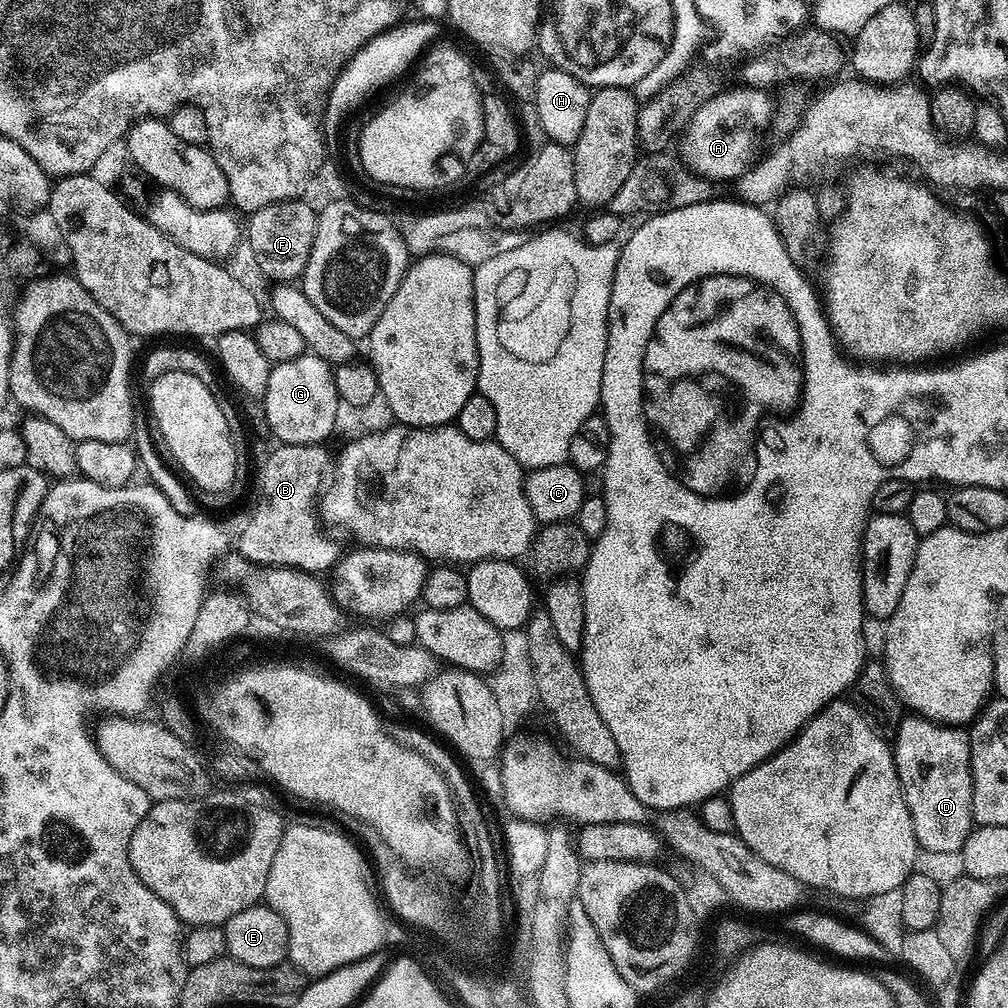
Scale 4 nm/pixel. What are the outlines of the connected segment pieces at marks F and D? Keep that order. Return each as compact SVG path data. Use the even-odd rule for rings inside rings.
M304 198L274 202L251 213L246 220L246 248L252 251L256 264L272 282L296 282L303 277L310 250L314 246L317 209L311 208Z
M908 714L901 719L894 737L894 755L896 773L902 786L902 794L906 798L906 806L910 810L910 818L914 822L916 843L928 852L941 852L948 856L959 853L972 833L972 767L970 766L970 742L968 732L963 727L951 724L938 724L925 716Z

